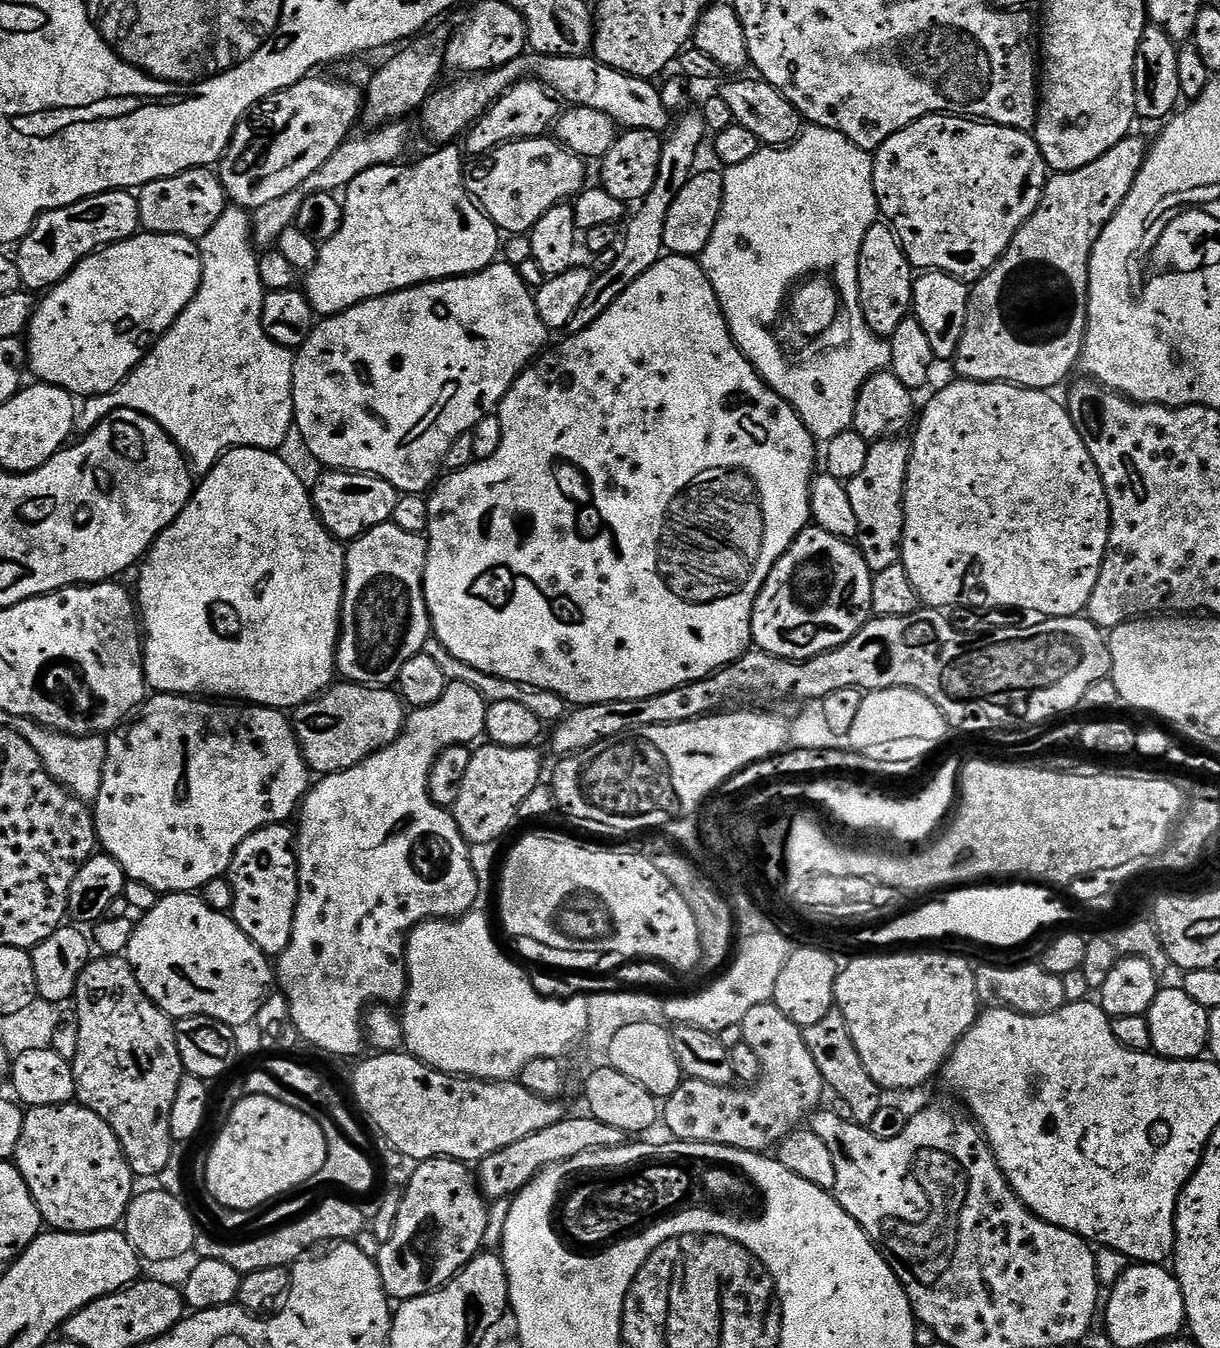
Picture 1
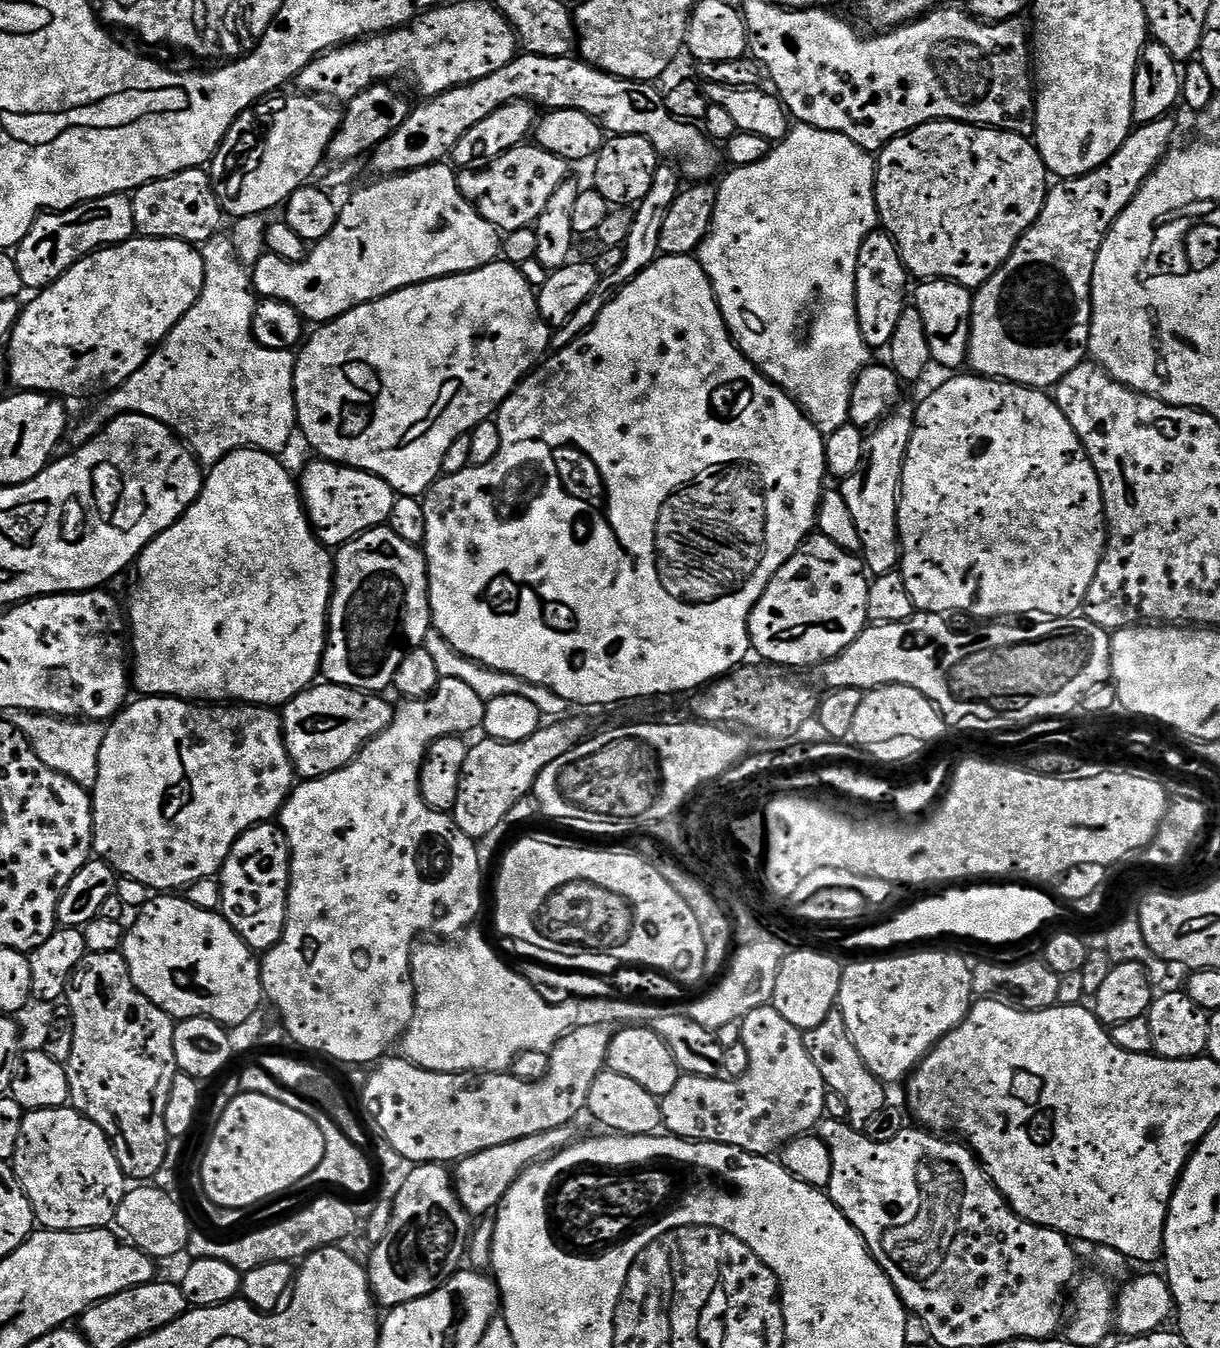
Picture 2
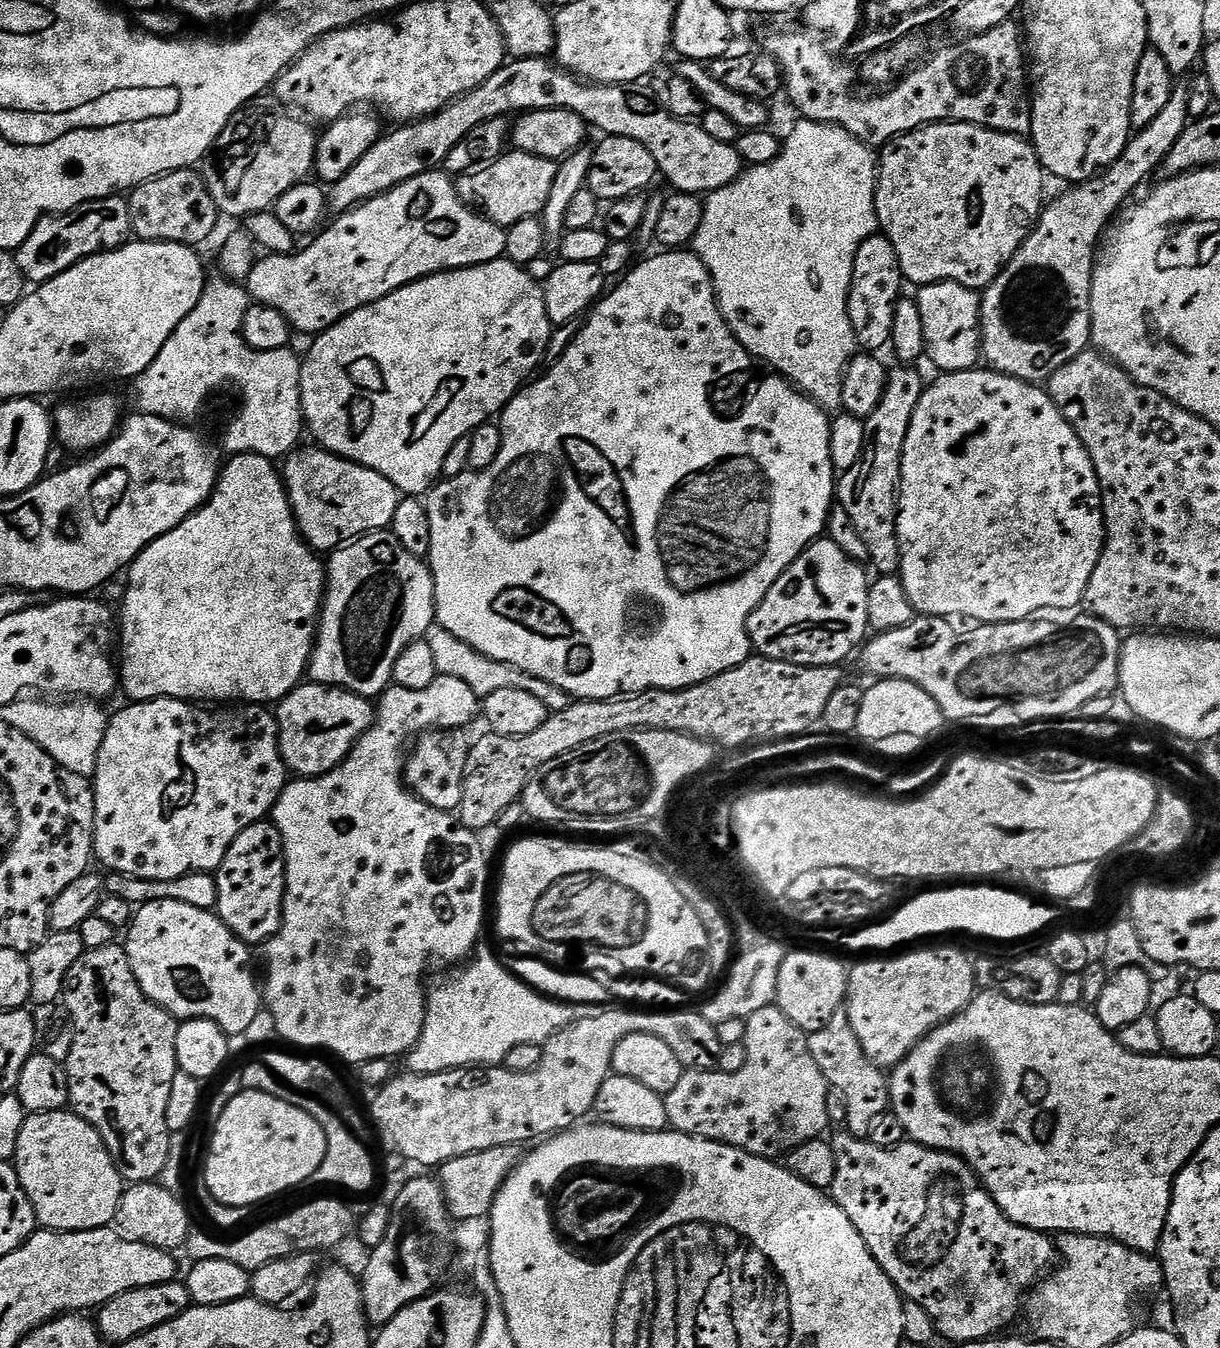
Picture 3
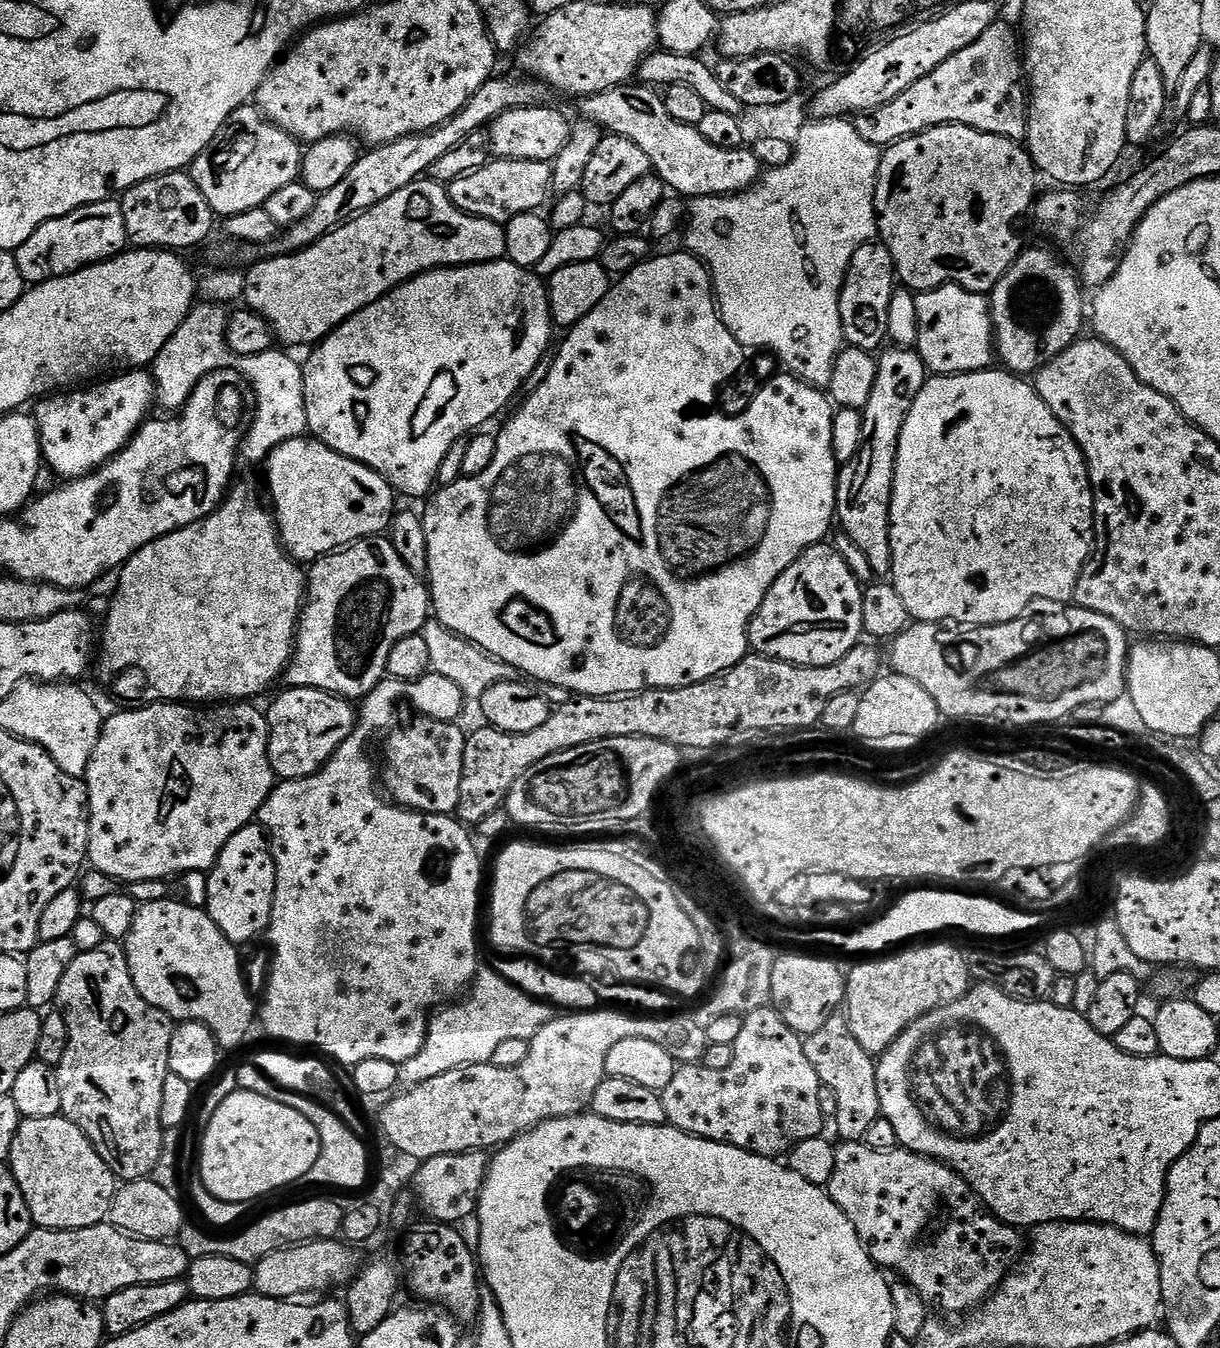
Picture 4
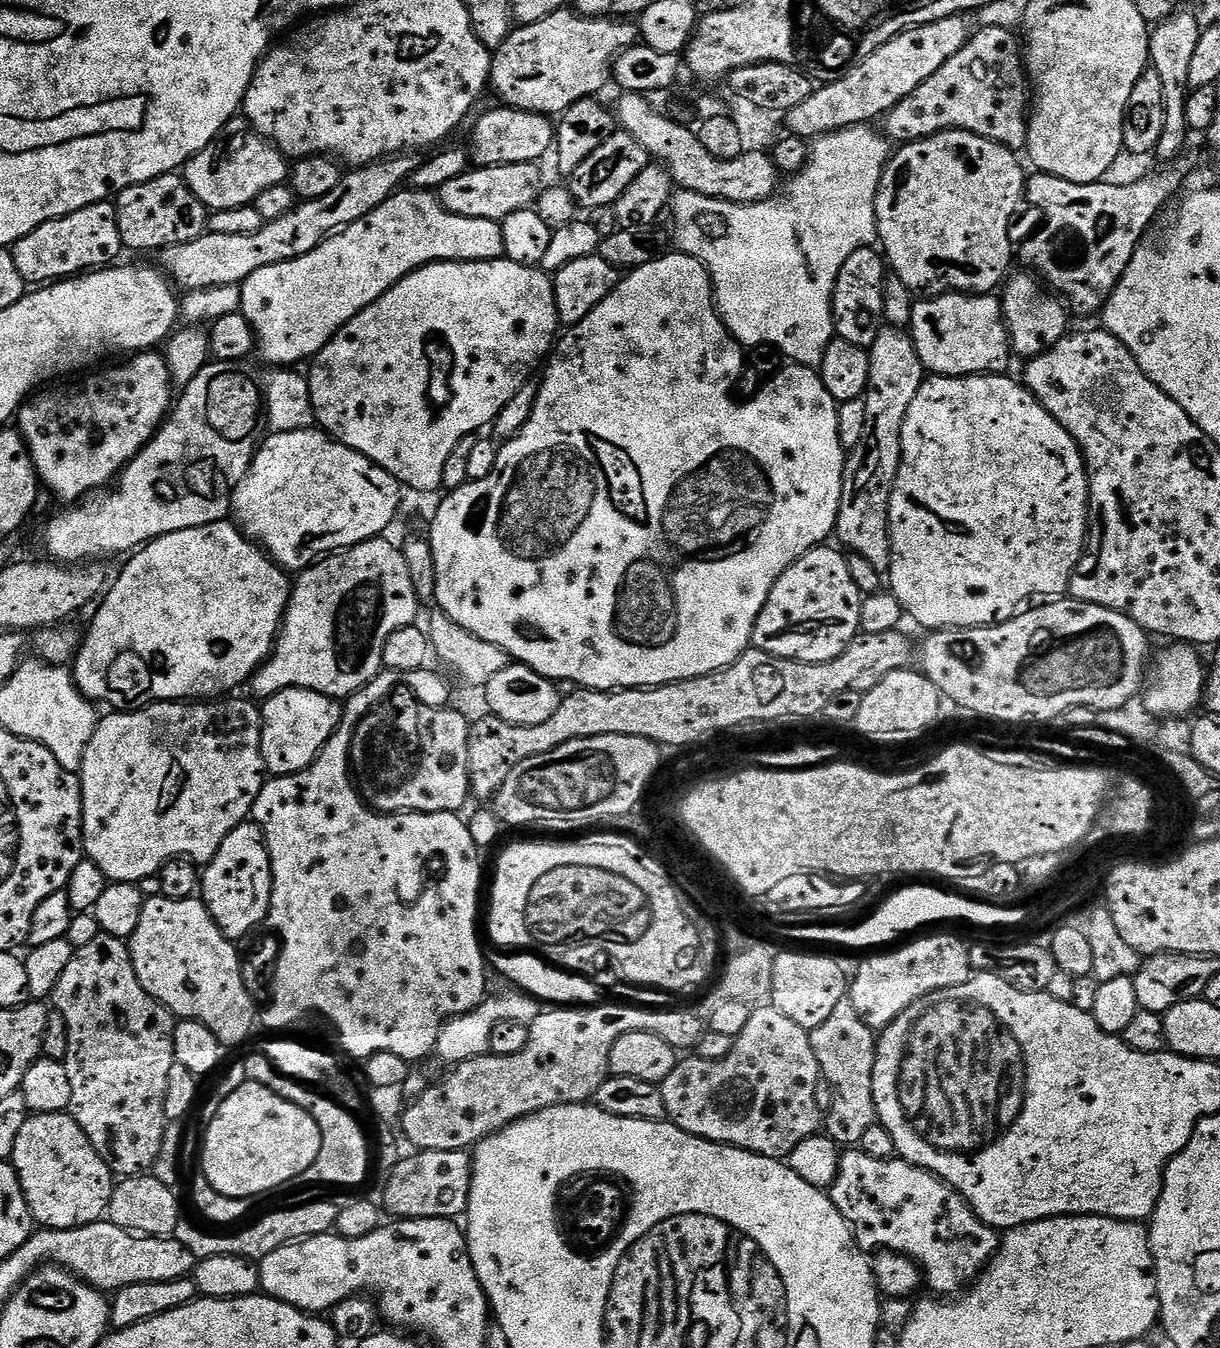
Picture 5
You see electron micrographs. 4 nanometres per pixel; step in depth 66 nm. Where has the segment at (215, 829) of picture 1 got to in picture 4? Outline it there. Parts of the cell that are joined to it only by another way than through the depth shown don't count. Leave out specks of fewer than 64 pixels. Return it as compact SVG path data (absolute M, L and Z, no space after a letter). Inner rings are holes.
M148 702L143 706L132 706L129 712L116 712L110 715L104 721L104 729L100 732L98 738L98 746L94 746L94 754L90 754L90 766L86 783L88 786L88 815L90 816L90 842L88 843L87 863L91 865L95 871L111 876L113 881L120 882L125 880L128 886L137 884L138 882L146 882L147 880L168 880L172 876L179 877L185 872L208 872L216 865L216 860L222 854L222 850L226 846L226 842L230 842L230 838L234 838L234 834L238 834L238 830L242 830L248 824L253 823L259 817L260 808L266 802L266 798L272 793L272 789L276 787L278 778L274 774L274 770L270 766L270 758L268 757L268 717L263 711L260 712L255 708L252 702L220 702L215 706L193 706L188 702Z

